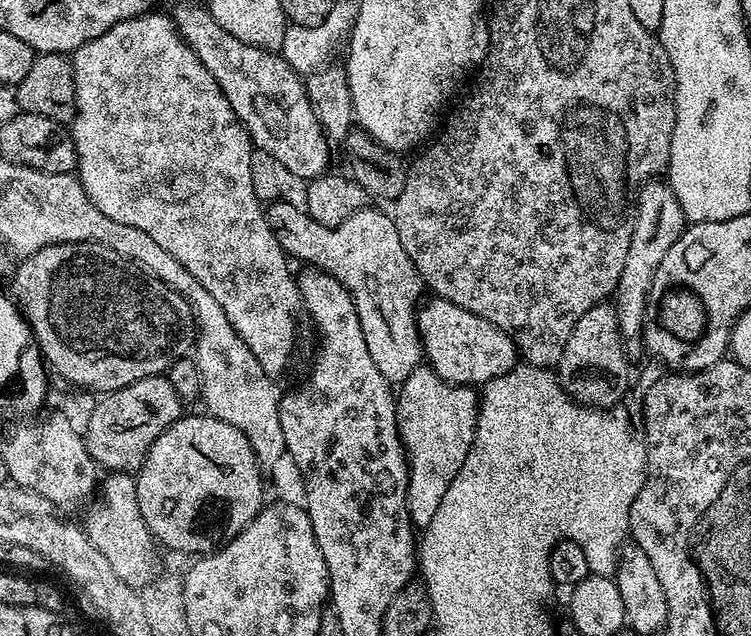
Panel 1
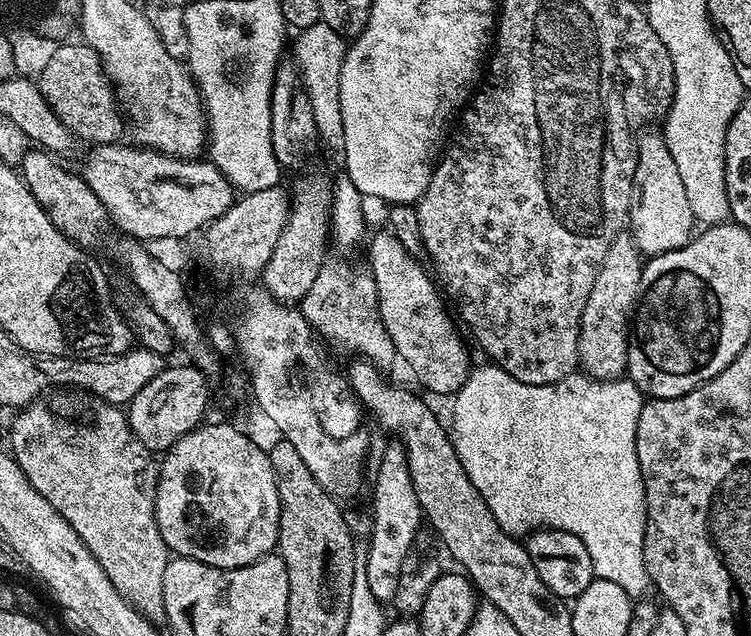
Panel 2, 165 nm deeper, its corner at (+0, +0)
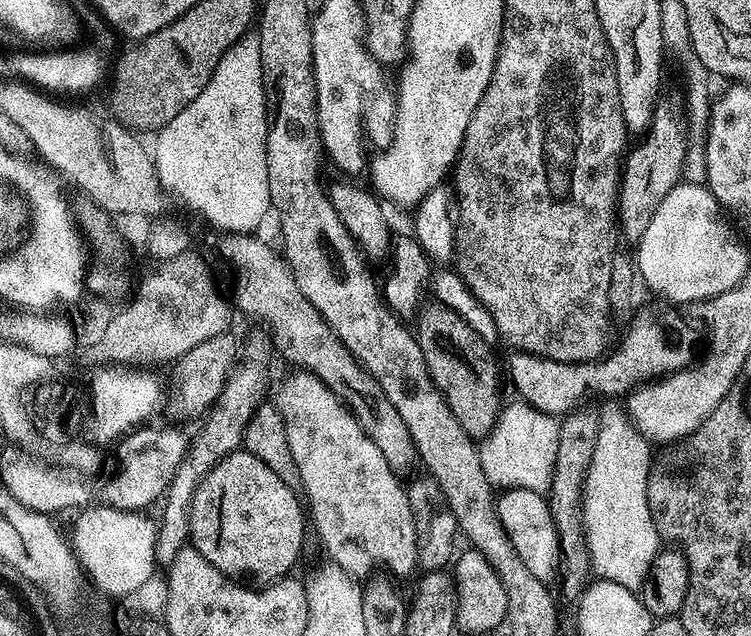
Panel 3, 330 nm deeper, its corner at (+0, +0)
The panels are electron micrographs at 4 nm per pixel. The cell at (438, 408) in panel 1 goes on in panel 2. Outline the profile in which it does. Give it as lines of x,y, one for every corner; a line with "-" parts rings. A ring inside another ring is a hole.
392,442
380,456
380,469
376,472
376,485
372,488
372,533
368,536
368,553
362,556
370,591
378,601
395,601
398,574
421,531
420,524
422,513
410,482
404,448
398,442

